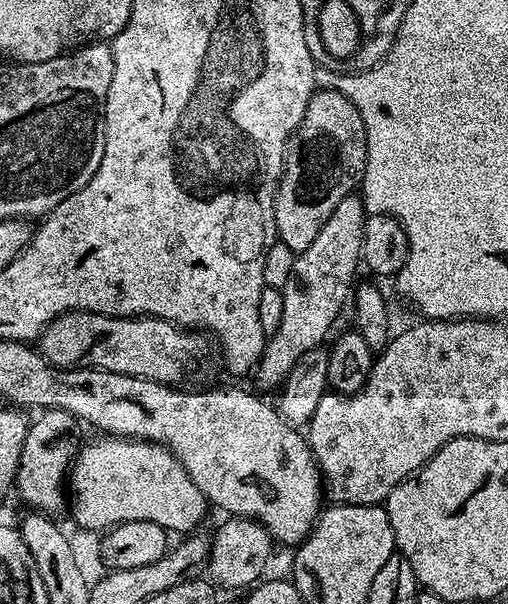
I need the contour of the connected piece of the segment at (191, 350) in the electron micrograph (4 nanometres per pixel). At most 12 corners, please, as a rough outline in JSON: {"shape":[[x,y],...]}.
{"shape":[[69,310],[40,333],[60,370],[177,388],[222,370],[207,333]]}

